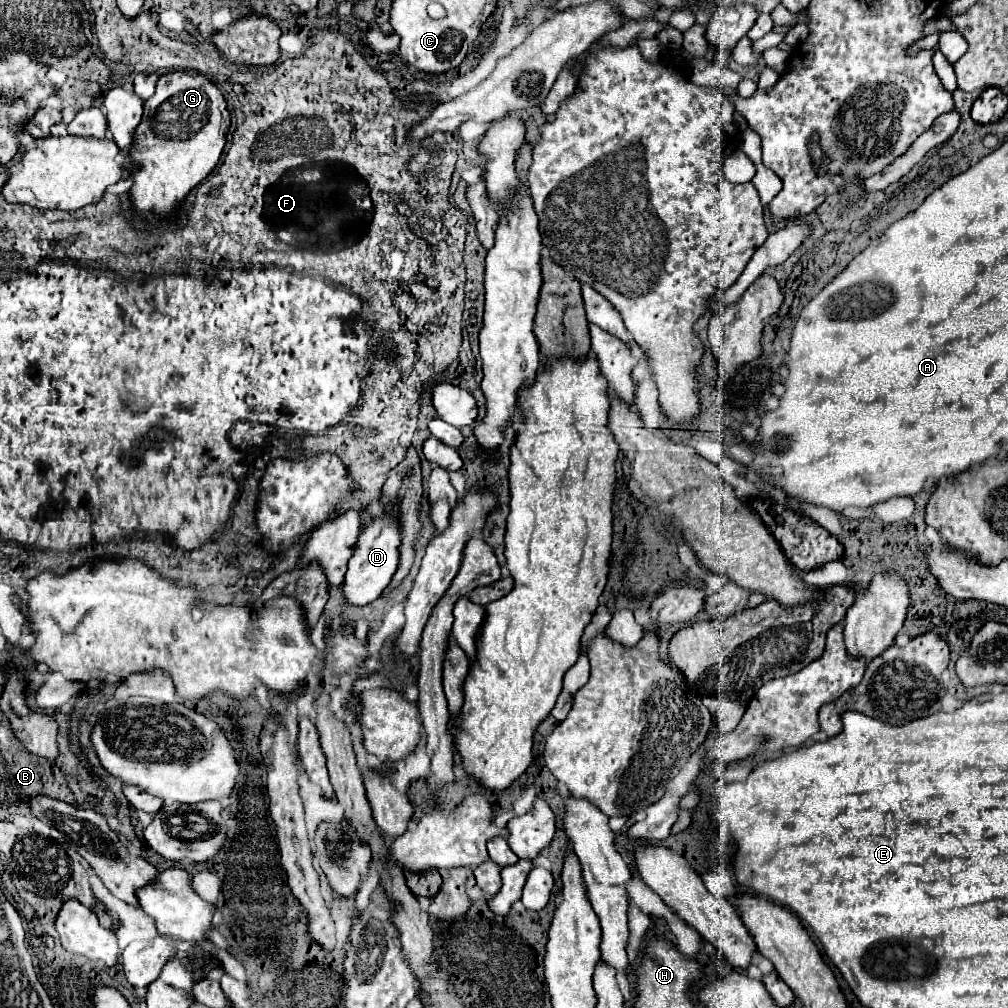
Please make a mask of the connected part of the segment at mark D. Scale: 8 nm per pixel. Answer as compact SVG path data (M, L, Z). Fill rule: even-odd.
M388 505L382 515L372 517L372 521L362 529L354 557L350 559L344 577L344 597L350 605L368 605L370 601L378 599L382 591L390 585L400 563L402 537L402 515L398 513L396 505Z

